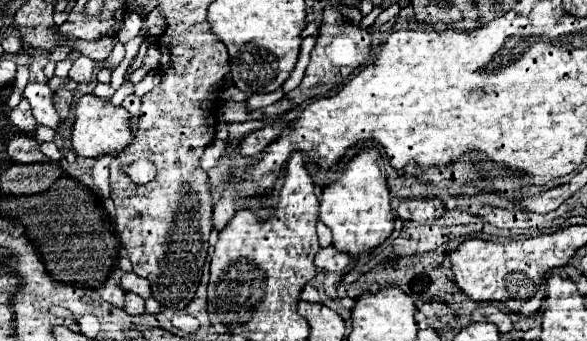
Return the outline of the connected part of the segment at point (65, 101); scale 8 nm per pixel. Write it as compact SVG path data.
M60 89L54 95L54 107L56 107L56 111L58 111L62 121L68 119L68 113L70 113L70 107L72 107L72 97L74 97L74 93L72 91L64 91L64 89Z

